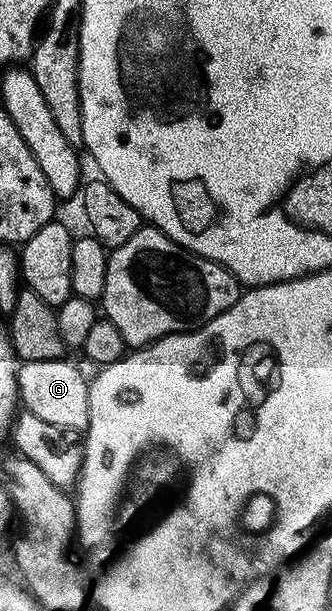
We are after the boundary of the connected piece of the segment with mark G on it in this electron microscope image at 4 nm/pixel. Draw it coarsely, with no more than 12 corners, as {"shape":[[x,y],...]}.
{"shape":[[67,358],[21,362],[23,410],[83,432],[88,383]]}

